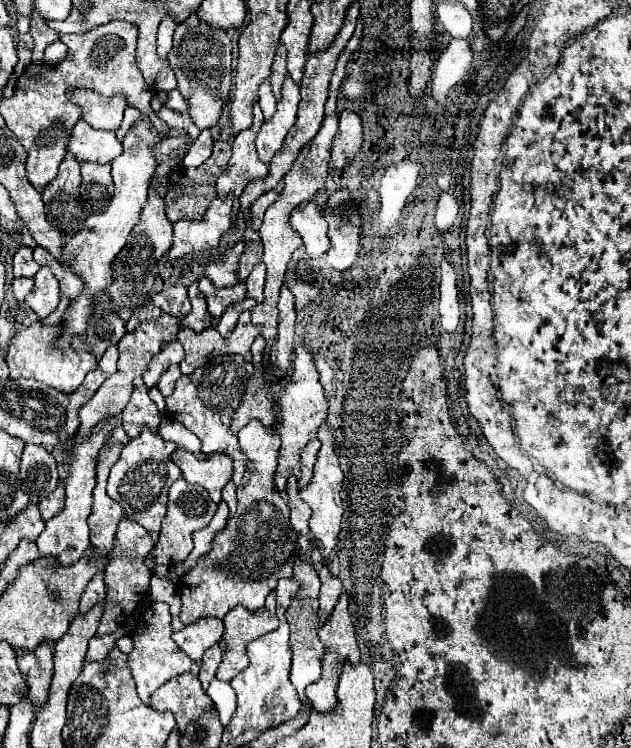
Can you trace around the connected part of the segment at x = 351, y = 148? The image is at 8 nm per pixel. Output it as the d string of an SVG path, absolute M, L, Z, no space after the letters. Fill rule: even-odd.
M343 111L339 115L339 129L331 147L331 167L339 167L341 163L349 163L361 149L363 129L361 119L353 111Z

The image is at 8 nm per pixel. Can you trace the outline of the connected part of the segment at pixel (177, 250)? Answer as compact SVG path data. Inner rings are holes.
M215 198L201 219L181 219L173 223L173 245L169 249L169 259L215 247L221 235L231 227L232 208L232 199Z

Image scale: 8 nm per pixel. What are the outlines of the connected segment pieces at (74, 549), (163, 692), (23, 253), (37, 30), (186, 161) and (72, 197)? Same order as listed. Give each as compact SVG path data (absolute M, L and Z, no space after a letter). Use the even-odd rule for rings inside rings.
M107 419L95 427L91 433L91 439L87 443L75 443L75 463L71 467L61 467L59 469L59 479L65 483L65 507L59 511L55 517L51 517L45 523L43 533L37 539L37 547L45 557L55 559L55 567L71 567L75 565L83 551L89 547L89 527L87 527L87 517L91 513L91 503L93 503L93 487L95 487L95 455L103 447L111 433L111 425Z
M183 673L151 693L151 707L159 711L173 711L179 731L185 731L189 721L197 719L203 711L213 709L213 701L201 689L197 675Z
M19 247L13 255L13 275L15 277L33 277L39 271L39 265L33 259L33 251L29 247Z
M37 11L31 13L31 31L35 37L35 47L33 47L31 59L33 59L33 63L39 63L39 61L43 61L43 51L47 49L47 45L59 41L59 33L49 29L47 21Z
M203 129L201 135L193 141L189 153L183 157L183 165L185 167L199 167L211 155L211 149L213 149L211 131L209 129Z
M67 155L59 165L59 175L43 189L43 203L47 221L63 229L65 235L79 231L87 215L81 201L81 163L73 155Z

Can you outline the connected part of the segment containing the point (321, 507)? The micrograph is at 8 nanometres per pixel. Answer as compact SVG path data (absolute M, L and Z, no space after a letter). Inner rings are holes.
M329 425L319 427L319 441L321 441L321 449L317 455L317 463L315 463L315 471L313 477L309 481L309 485L305 489L301 489L301 497L303 501L313 509L313 517L311 517L311 531L313 535L321 541L323 545L323 555L329 561L331 553L337 547L339 541L339 531L341 531L341 519L343 519L343 505L341 505L341 481L343 481L343 471L339 467L339 461L335 457L333 445L335 445L335 437L333 437L333 429Z

